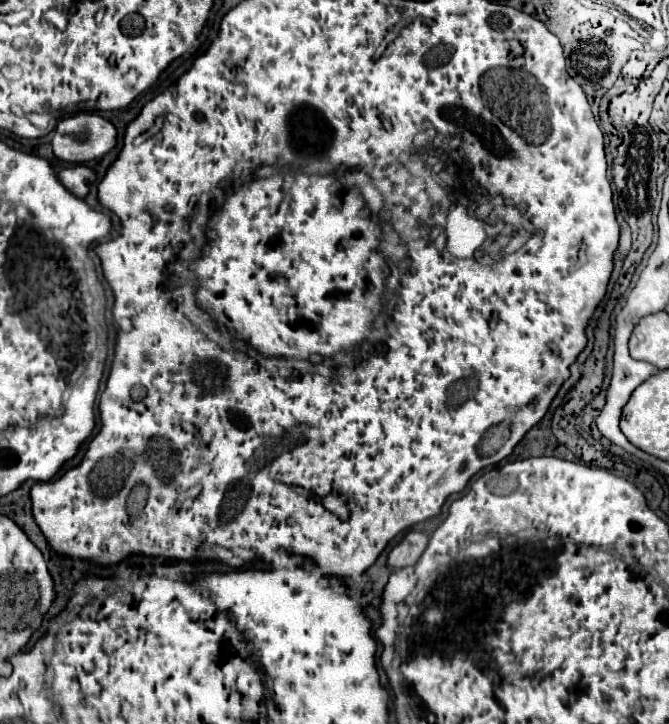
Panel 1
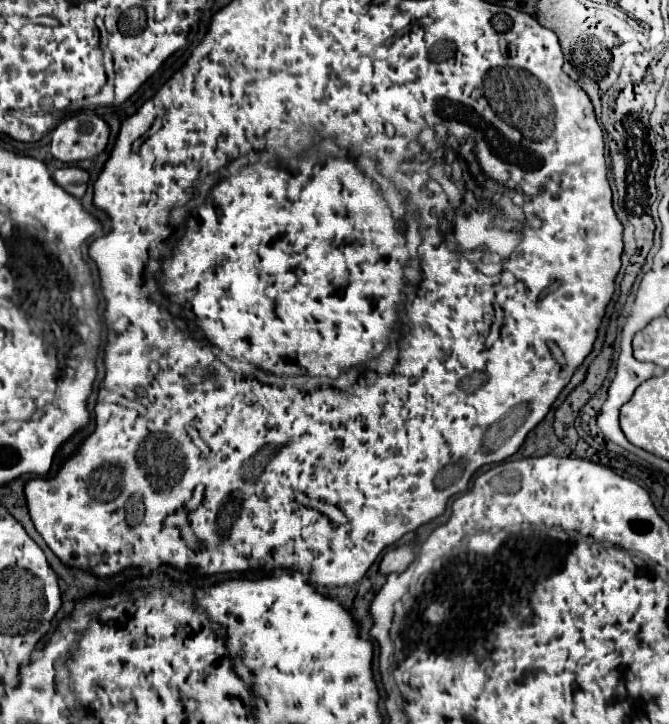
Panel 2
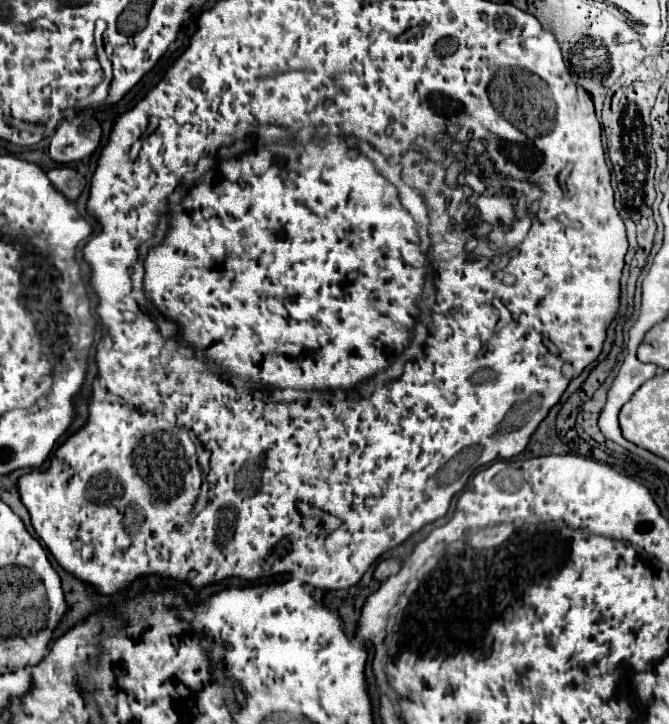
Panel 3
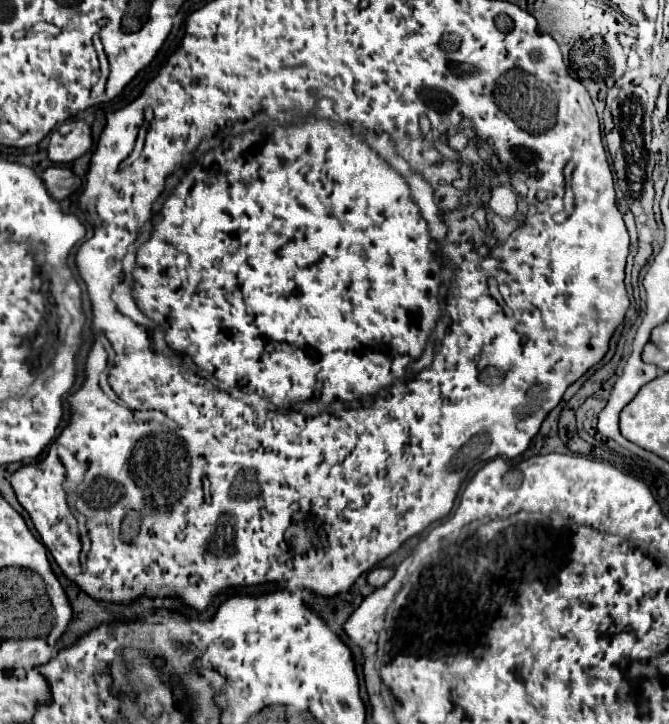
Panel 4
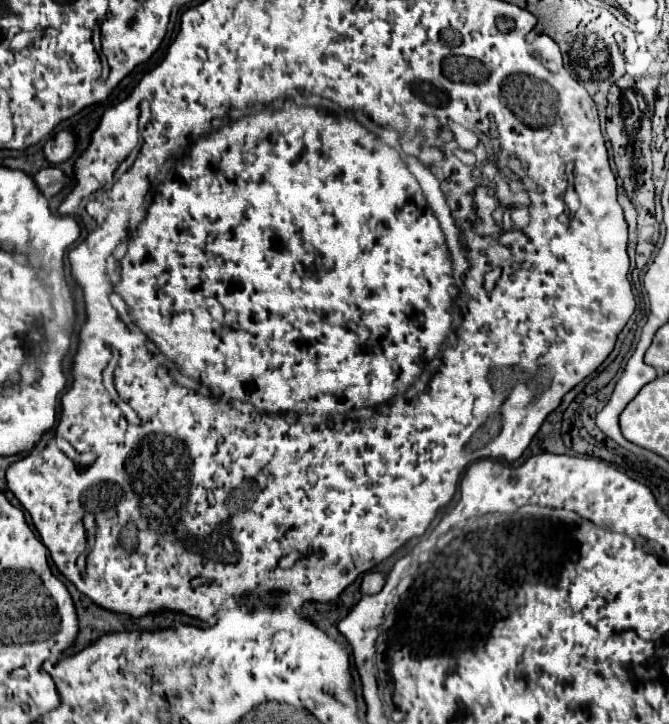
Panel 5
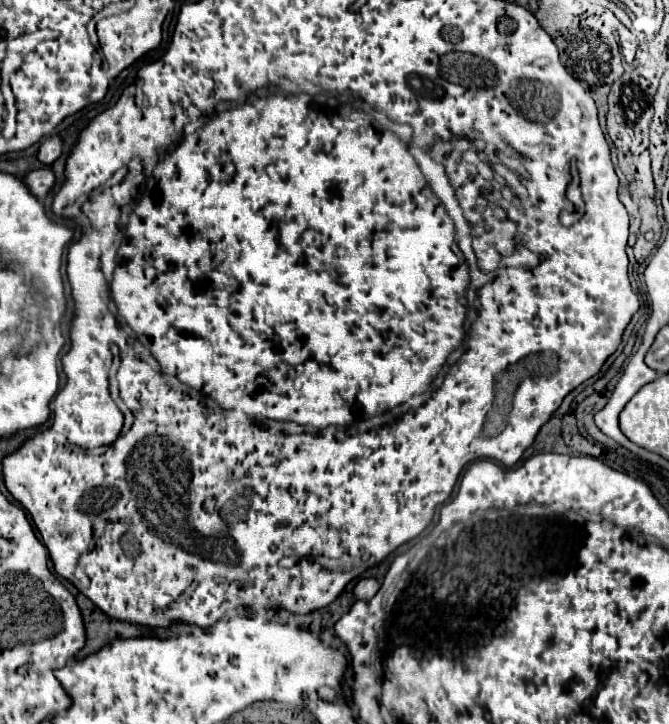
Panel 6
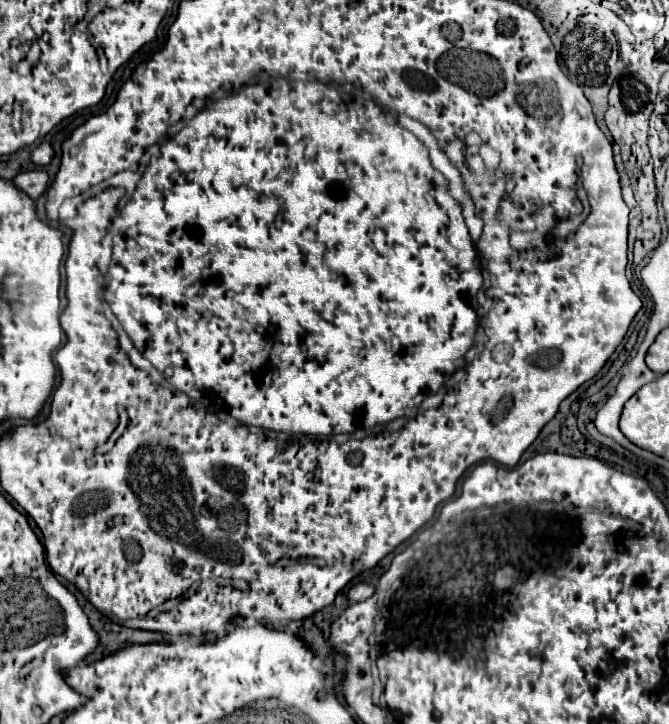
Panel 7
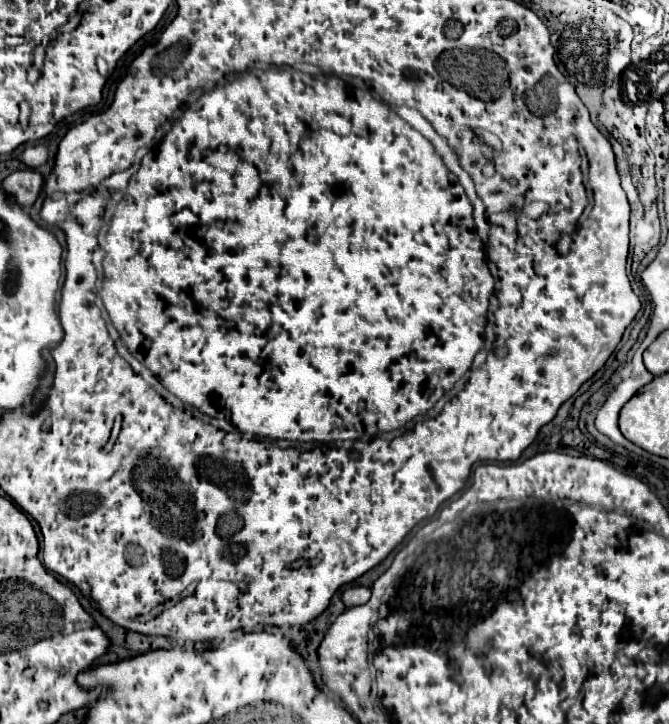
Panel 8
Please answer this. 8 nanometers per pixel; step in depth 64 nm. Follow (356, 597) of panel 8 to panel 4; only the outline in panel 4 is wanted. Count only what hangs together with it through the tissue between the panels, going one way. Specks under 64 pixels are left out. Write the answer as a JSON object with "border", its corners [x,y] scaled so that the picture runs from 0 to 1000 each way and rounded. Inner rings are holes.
{"border":[[[565,782],[565,785],[559,785],[559,787],[550,793],[550,804],[553,804],[559,812],[568,812],[568,809],[574,809],[586,796],[589,796],[589,785]]]}

